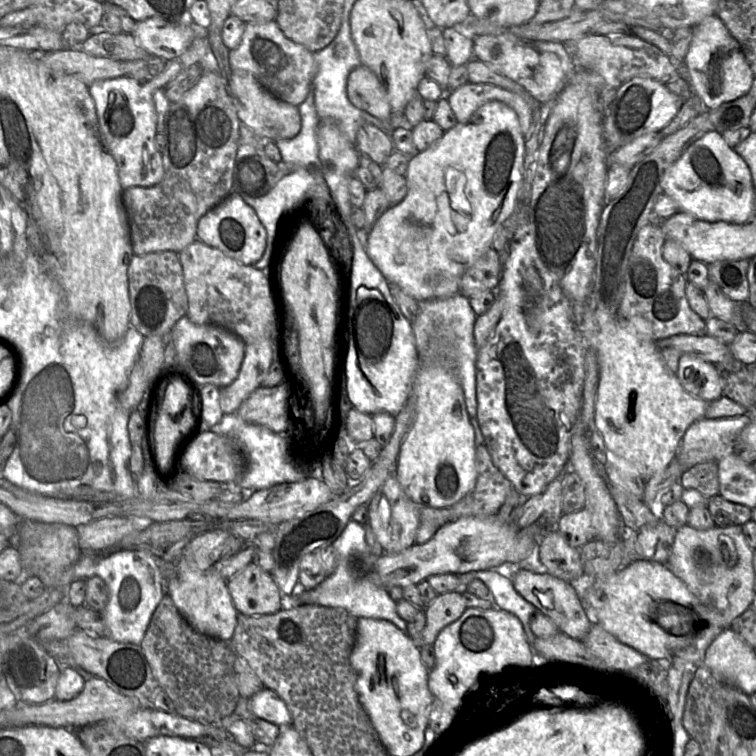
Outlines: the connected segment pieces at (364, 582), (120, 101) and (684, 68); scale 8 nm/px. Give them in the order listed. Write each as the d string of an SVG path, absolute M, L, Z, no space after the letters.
M350 520L341 535L332 543L337 553L337 568L320 585L311 590L298 590L292 597L285 598L285 605L320 605L324 607L344 608L357 618L387 620L407 633L408 623L403 620L390 597L388 590L379 583L374 574L375 556L365 540L365 528Z
M177 60L166 62L163 71L148 82L138 82L123 76L112 80L95 82L88 87L94 101L99 122L99 129L104 146L114 158L123 191L133 187L150 188L161 182L164 176L162 155L155 148L157 114L153 95L156 90L165 88L182 71Z
M715 14L693 28L690 47L680 66L682 78L688 81L708 112L746 95L755 77L738 42Z

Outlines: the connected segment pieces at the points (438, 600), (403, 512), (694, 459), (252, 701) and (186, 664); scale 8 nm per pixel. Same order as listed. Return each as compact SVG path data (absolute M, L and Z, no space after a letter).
M456 591L437 595L425 607L426 625L419 638L412 638L415 645L433 645L441 630L459 619L466 609L462 594Z
M391 474L373 495L367 508L369 525L385 553L398 553L415 543L420 524L419 505L405 494L394 474Z
M749 414L732 418L706 419L702 418L692 423L685 432L679 446L675 460L681 466L681 473L697 464L715 460L719 461L725 455L735 453L735 439L751 421Z
M264 688L248 699L248 710L256 717L281 728L292 726L293 720L286 703L273 690Z
M169 595L162 598L153 613L140 646L154 677L171 698L178 715L208 724L219 724L223 718L234 713L240 699L234 670L238 656L230 640L218 640L196 631L179 613Z

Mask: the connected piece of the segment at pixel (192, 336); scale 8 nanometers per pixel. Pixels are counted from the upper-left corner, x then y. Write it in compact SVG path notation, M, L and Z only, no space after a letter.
M186 315L171 330L177 353L175 374L200 389L200 386L229 386L240 372L245 357L245 342L235 333L215 325L196 325Z

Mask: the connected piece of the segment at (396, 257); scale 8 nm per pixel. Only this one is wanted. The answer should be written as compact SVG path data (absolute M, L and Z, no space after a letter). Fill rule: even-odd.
M490 101L482 105L470 117L468 122L456 123L451 129L444 132L439 141L437 141L429 149L424 152L416 153L414 156L409 158L405 174L407 185L407 194L405 198L397 206L389 207L388 210L367 232L365 238L365 249L368 256L391 286L400 288L419 303L436 299L445 299L460 293L461 280L464 273L486 250L492 248L491 245L496 232L504 225L506 220L516 209L516 200L523 183L525 141L526 138L521 132L516 112L503 102ZM449 176L453 176L459 180L456 190L453 193L448 193L448 186L446 188L445 185ZM438 178L440 178L440 188L433 189L433 183L437 182Z

